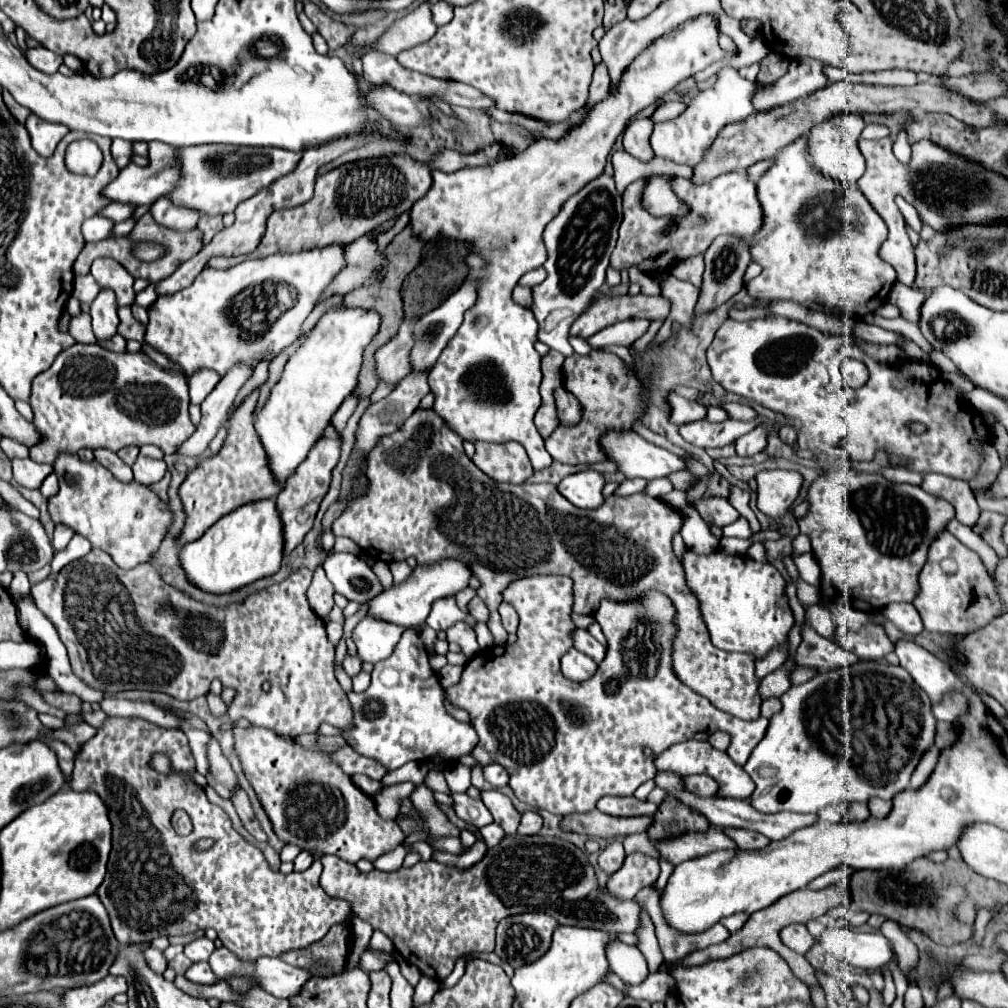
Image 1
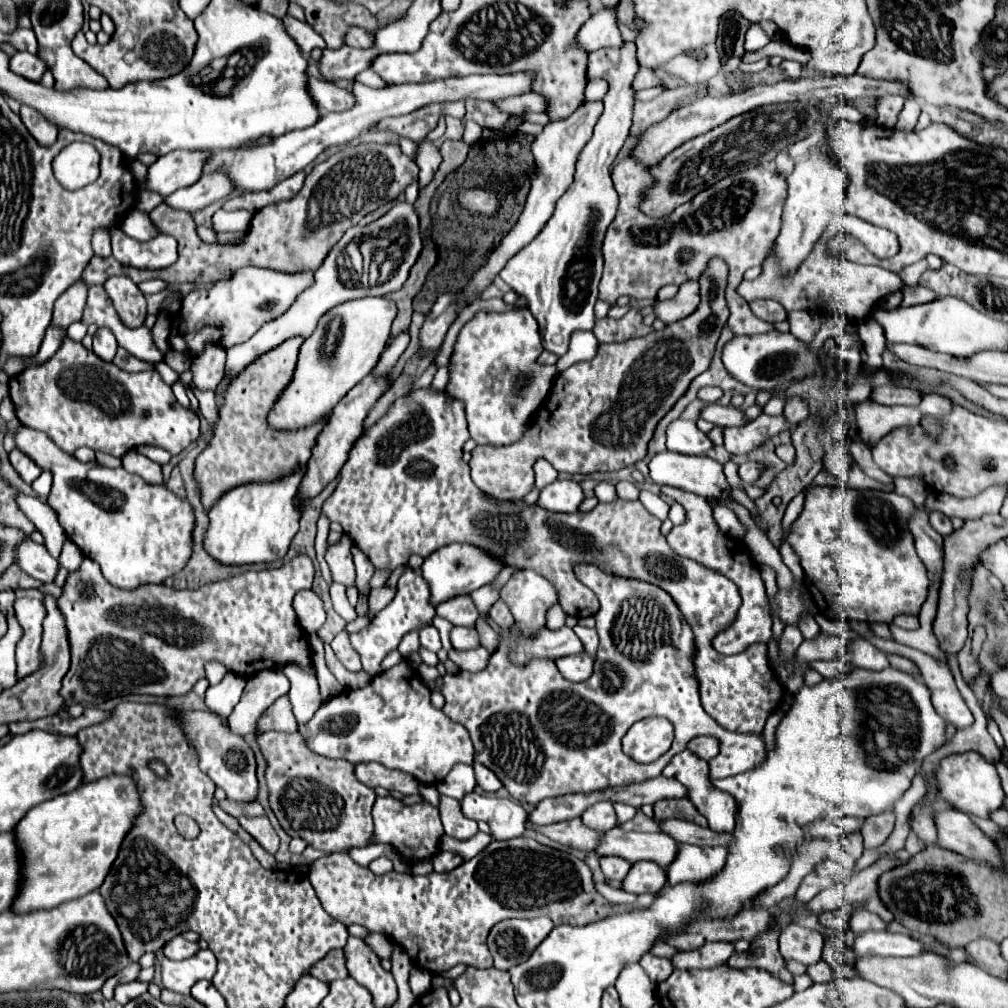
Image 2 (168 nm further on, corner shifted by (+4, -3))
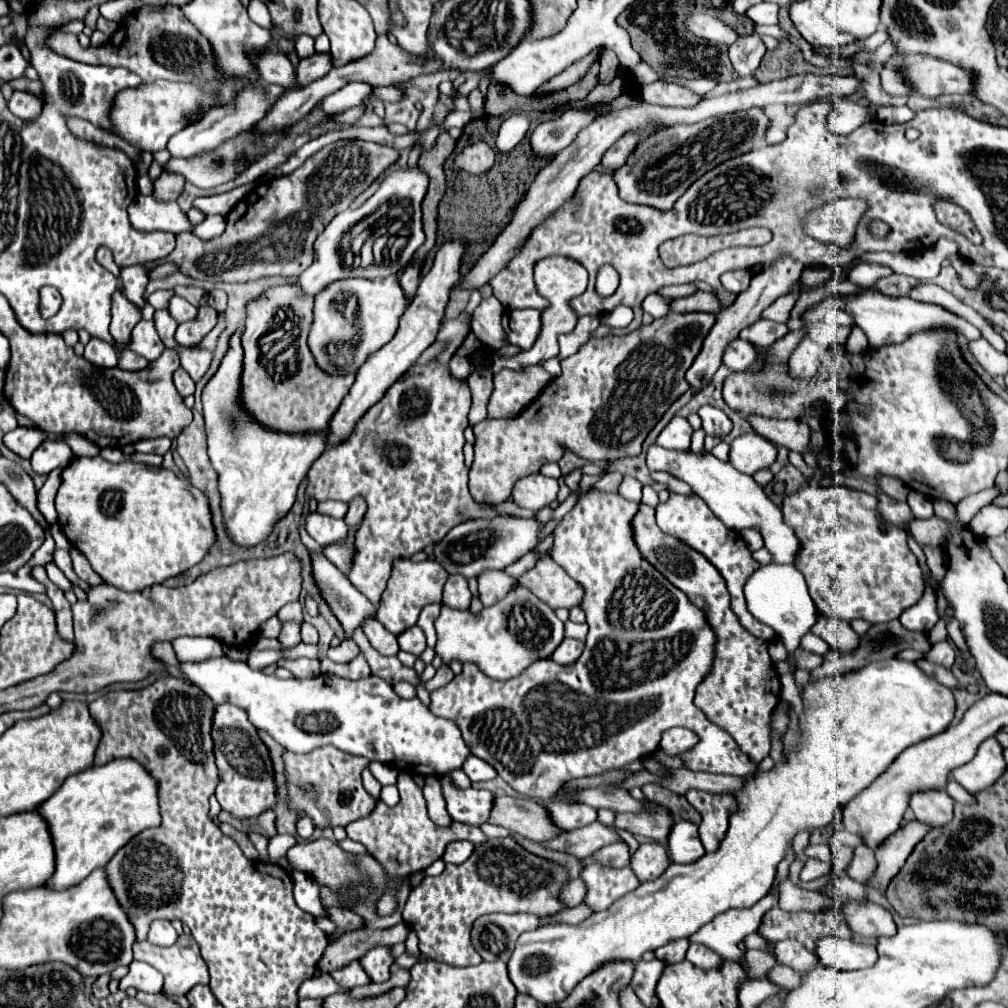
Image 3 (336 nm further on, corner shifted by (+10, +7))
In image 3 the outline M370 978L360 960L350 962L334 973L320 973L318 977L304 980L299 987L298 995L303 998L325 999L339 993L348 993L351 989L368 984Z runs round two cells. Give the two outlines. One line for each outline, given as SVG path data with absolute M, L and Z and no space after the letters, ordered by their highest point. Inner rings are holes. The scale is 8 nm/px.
M360 960L350 962L344 968L340 970L334 970L334 973L330 973L333 980L340 984L343 989L351 989L368 984L370 978L367 972L365 972Z
M320 973L318 977L308 978L304 980L299 987L298 995L303 998L320 998L325 999L329 996L339 993L348 993L348 989L343 989L337 984L330 973Z

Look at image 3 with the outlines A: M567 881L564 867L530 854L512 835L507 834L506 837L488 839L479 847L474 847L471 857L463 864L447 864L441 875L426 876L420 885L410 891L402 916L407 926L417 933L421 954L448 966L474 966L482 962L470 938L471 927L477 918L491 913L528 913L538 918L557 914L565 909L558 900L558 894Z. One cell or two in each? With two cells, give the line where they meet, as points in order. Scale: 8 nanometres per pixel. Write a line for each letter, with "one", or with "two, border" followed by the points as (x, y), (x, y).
A: one

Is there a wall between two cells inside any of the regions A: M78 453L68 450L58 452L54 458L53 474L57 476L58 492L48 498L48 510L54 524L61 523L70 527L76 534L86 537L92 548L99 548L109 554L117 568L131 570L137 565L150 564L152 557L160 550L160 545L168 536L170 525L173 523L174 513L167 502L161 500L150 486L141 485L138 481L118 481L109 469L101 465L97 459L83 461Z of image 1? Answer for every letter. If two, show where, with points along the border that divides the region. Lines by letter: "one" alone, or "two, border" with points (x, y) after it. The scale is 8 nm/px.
A: one

